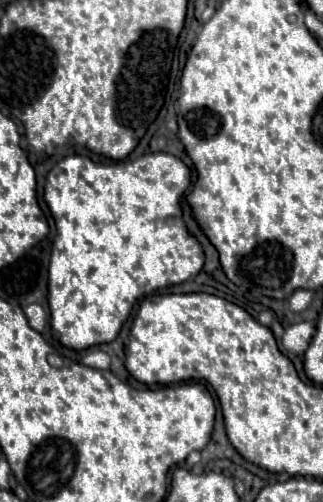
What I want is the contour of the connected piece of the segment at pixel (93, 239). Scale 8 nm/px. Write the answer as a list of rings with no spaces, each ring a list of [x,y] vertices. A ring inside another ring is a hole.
[[[146,154],[140,156],[138,160],[124,160],[124,162],[108,162],[108,164],[98,164],[92,162],[86,156],[70,156],[60,160],[48,174],[46,178],[46,186],[44,186],[44,200],[50,208],[50,214],[56,222],[56,240],[52,246],[52,256],[50,256],[50,266],[48,266],[48,306],[50,306],[50,324],[52,324],[52,332],[58,334],[58,342],[70,350],[86,350],[90,346],[98,346],[98,344],[106,344],[112,342],[124,320],[128,318],[130,310],[134,308],[134,304],[146,296],[152,294],[156,290],[180,284],[192,276],[196,276],[202,266],[204,266],[204,252],[202,246],[188,234],[184,222],[182,222],[182,212],[180,212],[180,198],[186,192],[186,188],[190,186],[190,170],[186,168],[186,164],[182,160],[178,160],[172,154]]]

